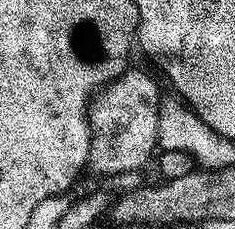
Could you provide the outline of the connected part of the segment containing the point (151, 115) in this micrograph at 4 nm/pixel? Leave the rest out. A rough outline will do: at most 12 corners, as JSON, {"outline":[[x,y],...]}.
{"outline":[[128,67],[91,96],[86,167],[139,168],[157,148],[161,91]]}

